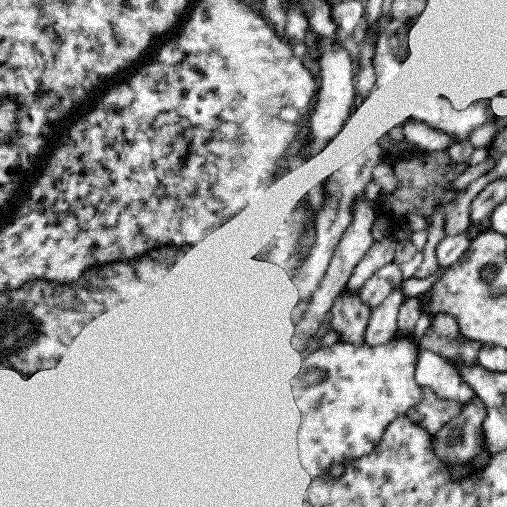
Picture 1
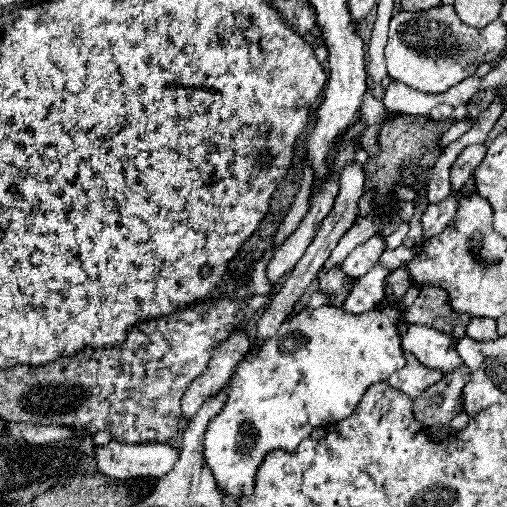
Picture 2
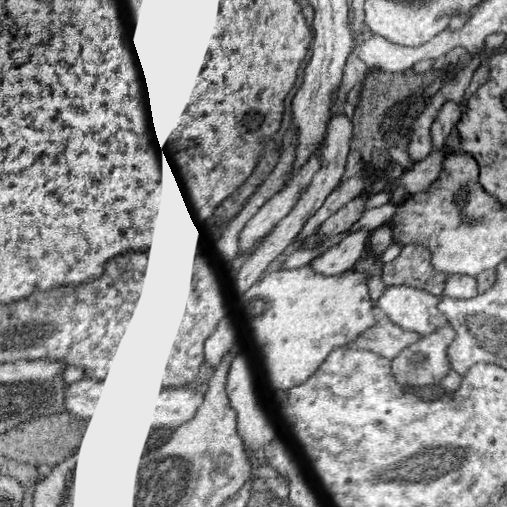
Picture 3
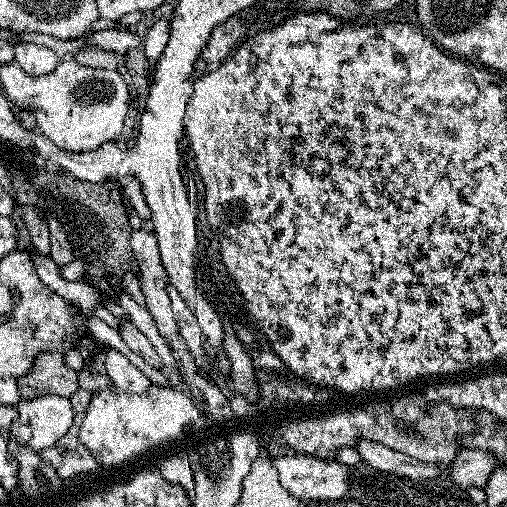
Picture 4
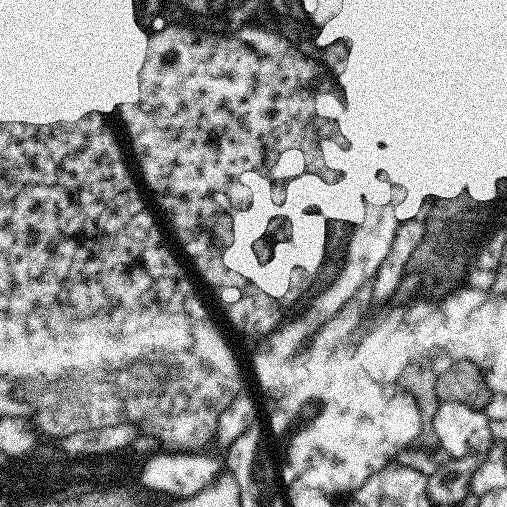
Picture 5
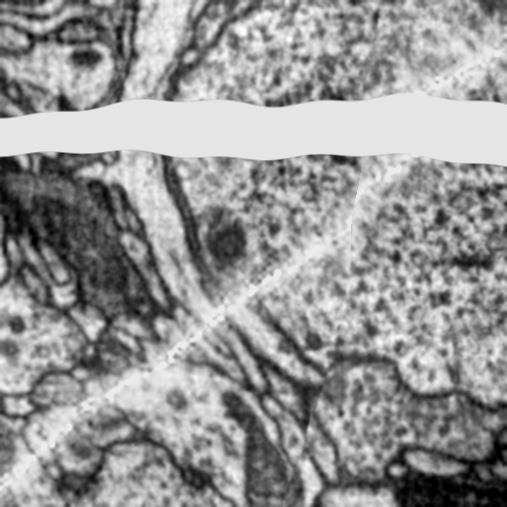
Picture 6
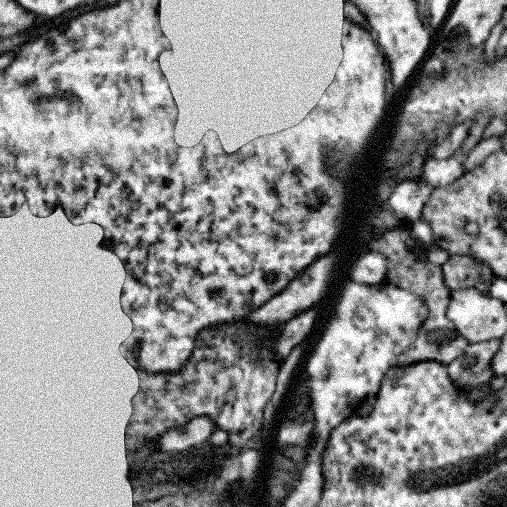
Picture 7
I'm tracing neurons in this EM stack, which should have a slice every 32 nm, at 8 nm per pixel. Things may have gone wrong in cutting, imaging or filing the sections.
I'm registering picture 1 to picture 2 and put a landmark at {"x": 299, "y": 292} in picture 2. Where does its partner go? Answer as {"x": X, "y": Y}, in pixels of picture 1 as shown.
{"x": 316, "y": 328}

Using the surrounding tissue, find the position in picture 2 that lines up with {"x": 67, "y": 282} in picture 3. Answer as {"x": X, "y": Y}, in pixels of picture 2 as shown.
{"x": 90, "y": 348}

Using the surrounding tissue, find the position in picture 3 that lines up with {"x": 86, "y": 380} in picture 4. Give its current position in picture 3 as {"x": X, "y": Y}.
{"x": 375, "y": 269}

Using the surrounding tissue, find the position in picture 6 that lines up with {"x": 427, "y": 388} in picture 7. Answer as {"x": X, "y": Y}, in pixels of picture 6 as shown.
{"x": 125, "y": 469}

